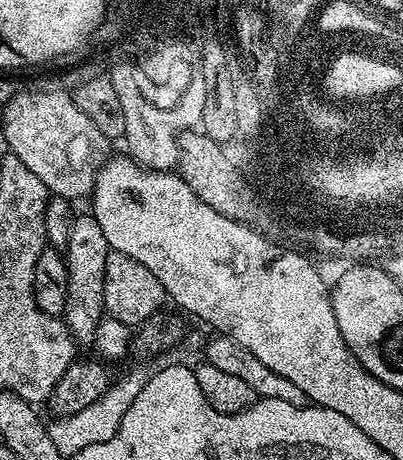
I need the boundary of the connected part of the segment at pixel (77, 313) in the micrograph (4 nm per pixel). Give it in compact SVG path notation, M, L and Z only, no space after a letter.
M76 215L65 249L67 269L69 270L69 298L61 319L67 323L67 329L76 345L94 345L95 331L105 315L105 258L109 249L101 226L97 226L94 216Z

